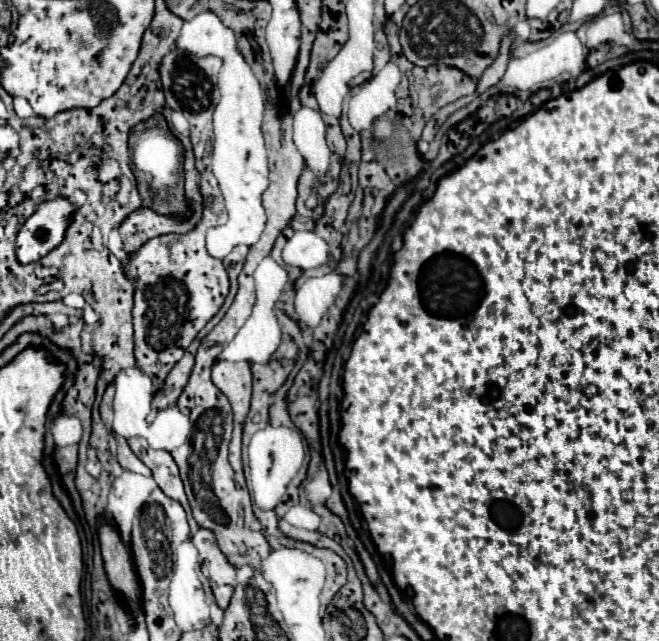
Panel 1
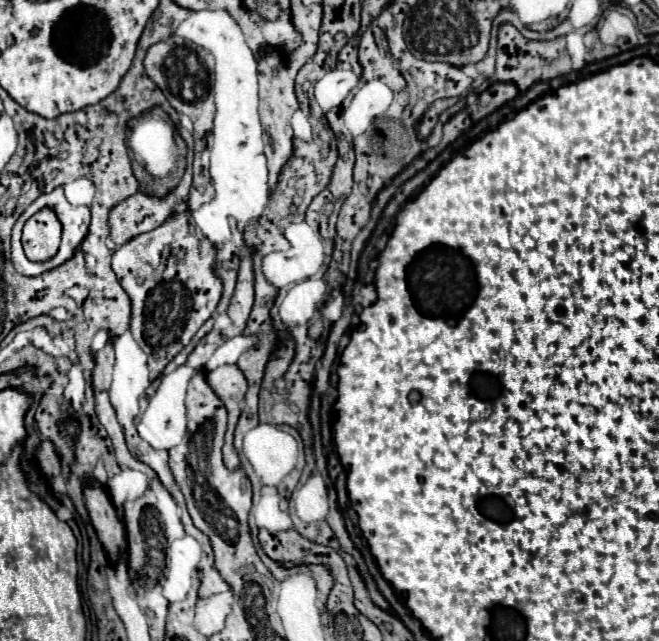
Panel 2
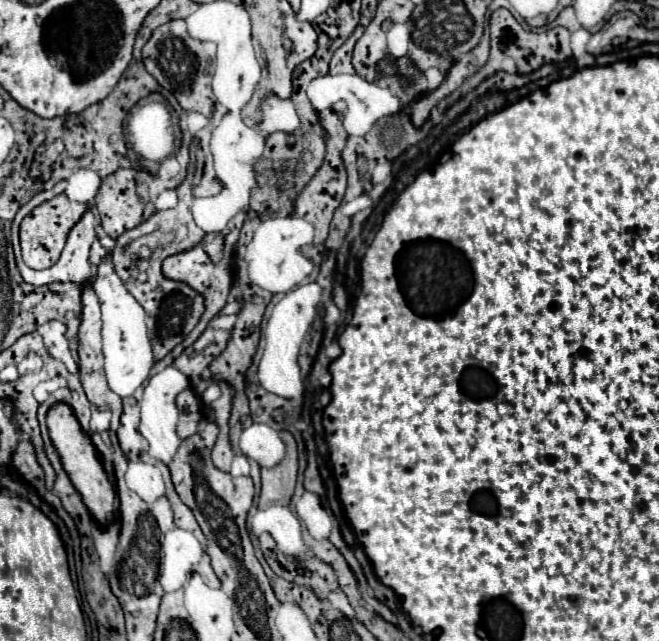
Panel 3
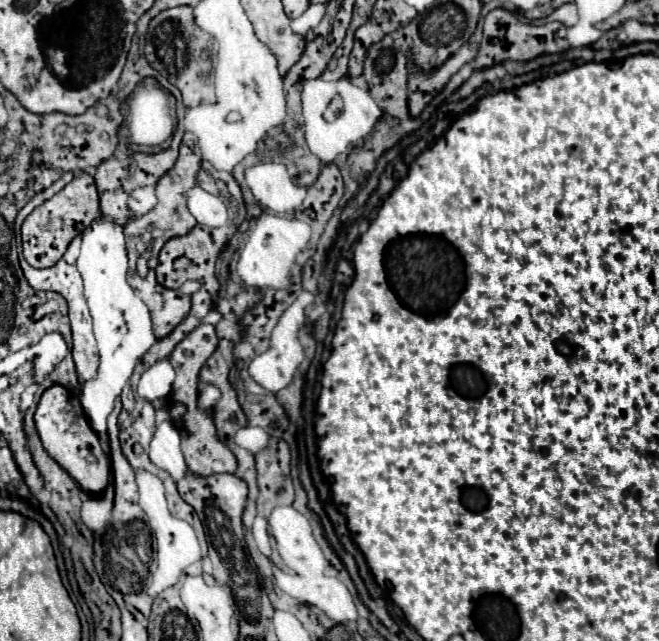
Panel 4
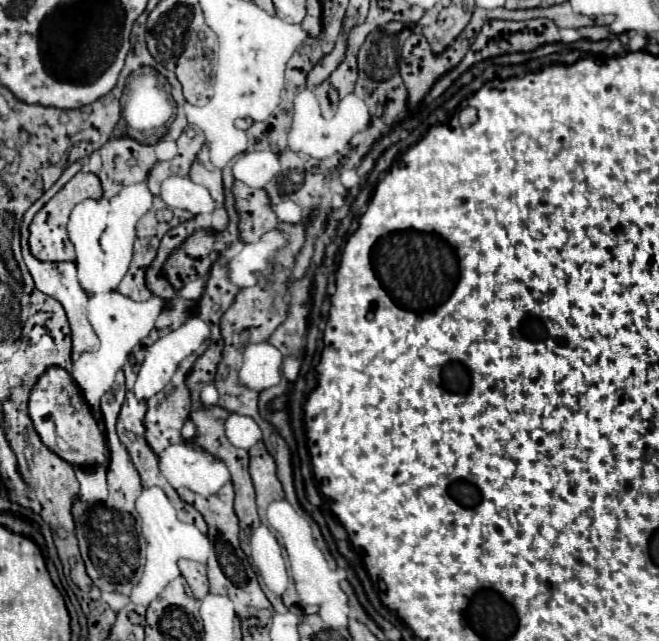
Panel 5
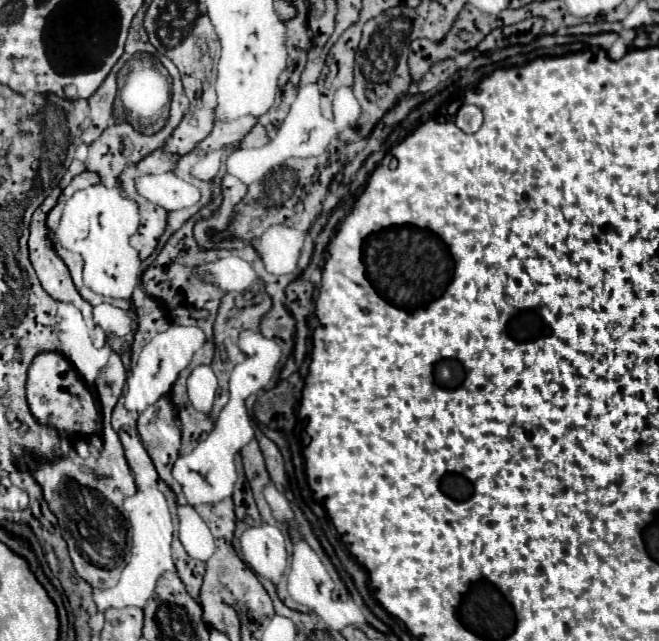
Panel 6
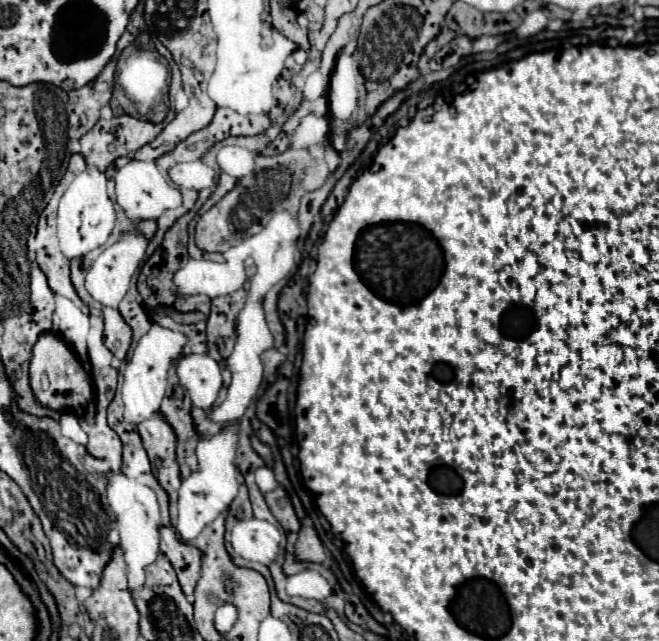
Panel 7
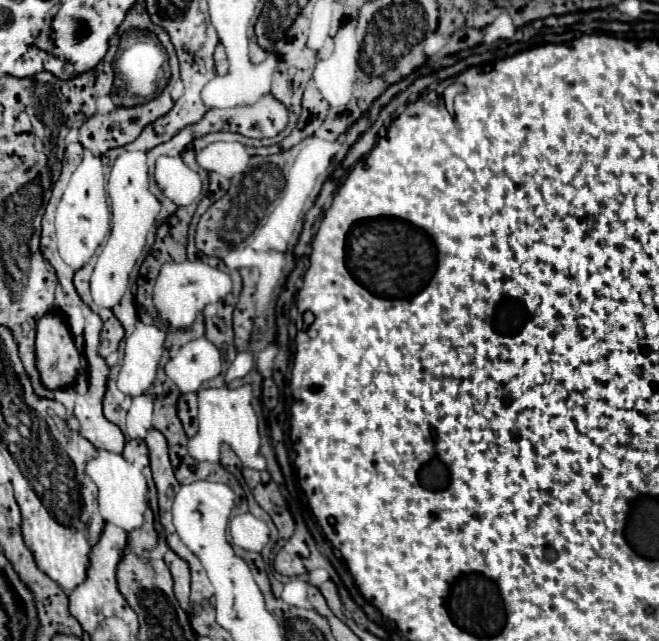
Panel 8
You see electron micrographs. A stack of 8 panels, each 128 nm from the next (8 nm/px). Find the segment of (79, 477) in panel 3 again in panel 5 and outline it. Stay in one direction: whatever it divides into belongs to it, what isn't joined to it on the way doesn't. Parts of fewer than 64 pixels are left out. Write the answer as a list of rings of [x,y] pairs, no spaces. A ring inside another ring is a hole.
[[[50,366],[50,370],[46,370],[34,384],[28,402],[30,418],[42,442],[60,458],[76,466],[108,464],[108,448],[104,442],[104,434],[98,428],[82,390],[76,386],[74,378],[66,370],[62,370],[60,366]]]

